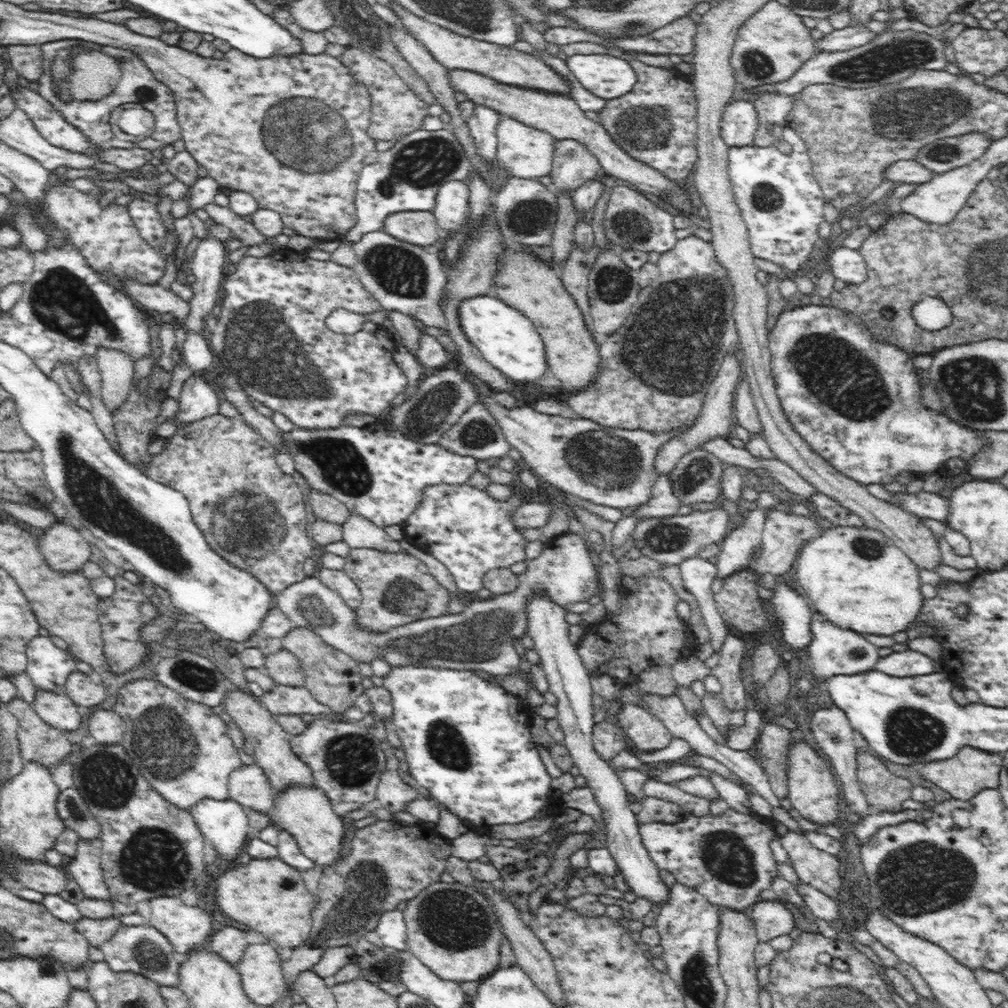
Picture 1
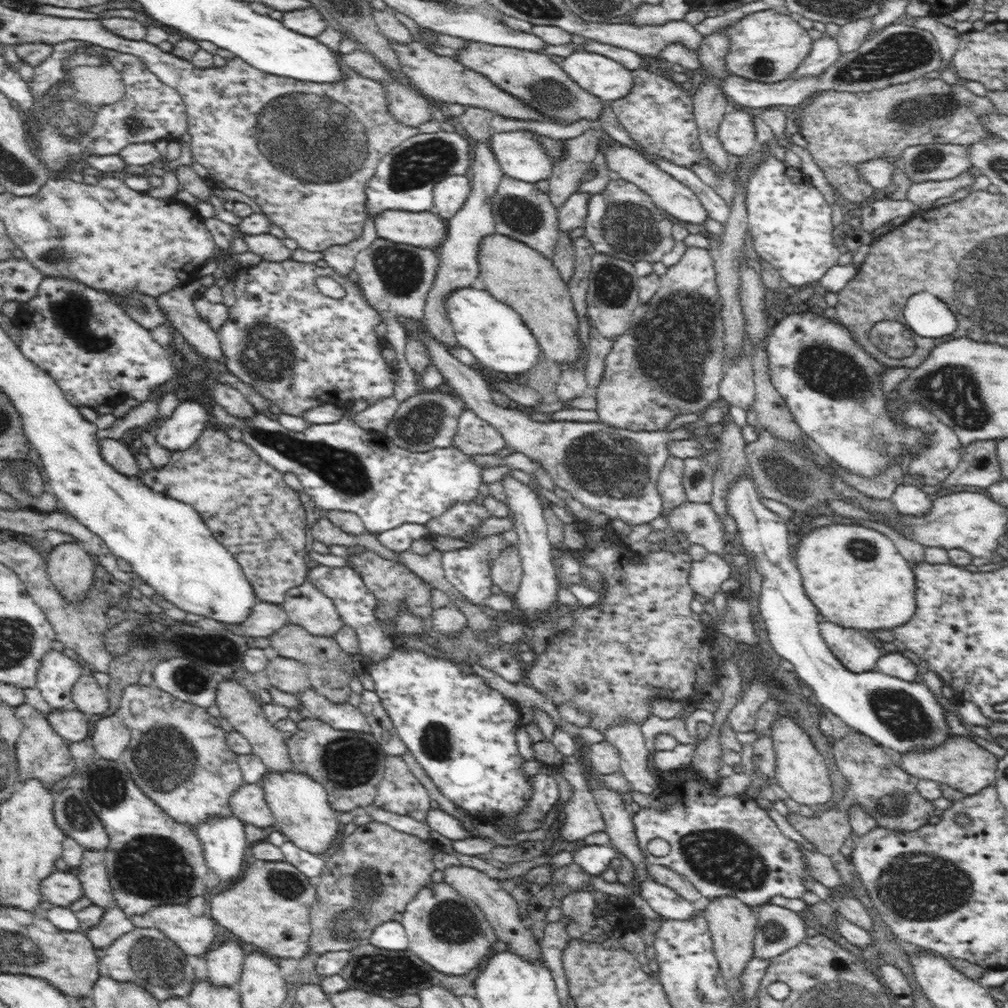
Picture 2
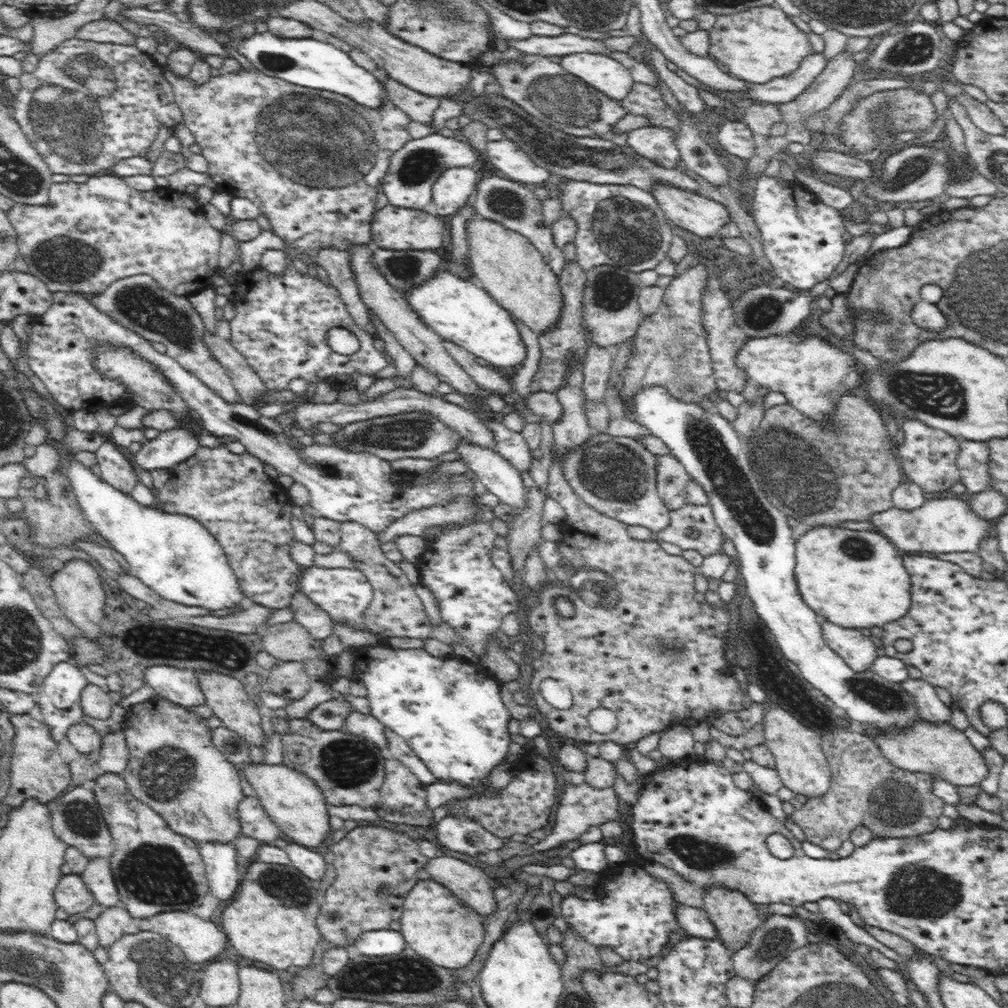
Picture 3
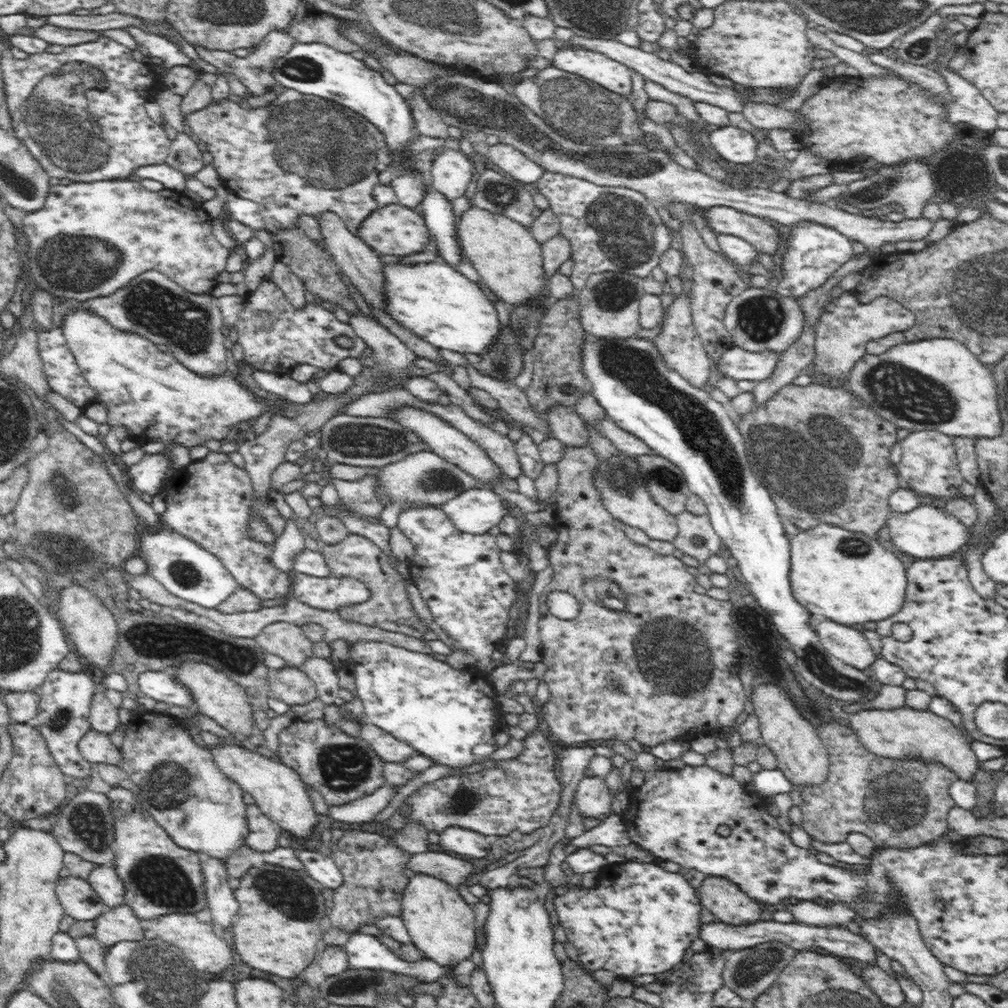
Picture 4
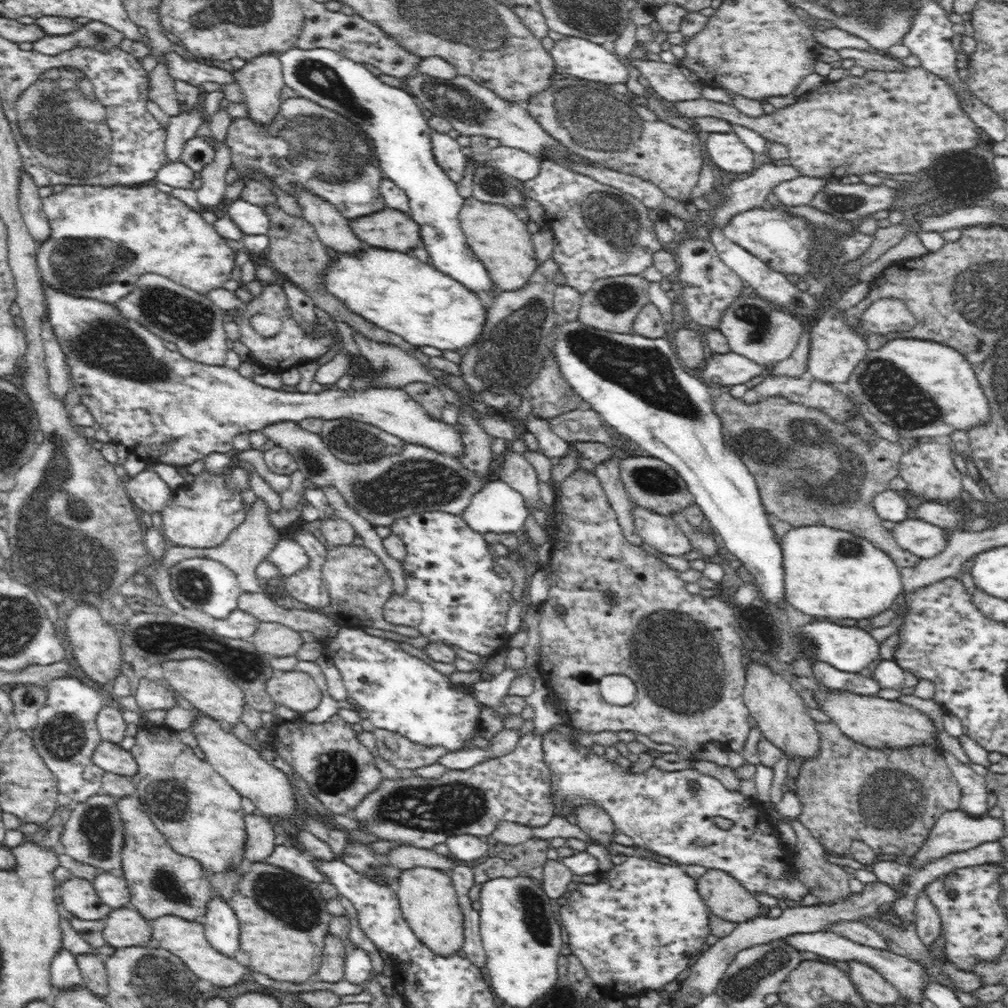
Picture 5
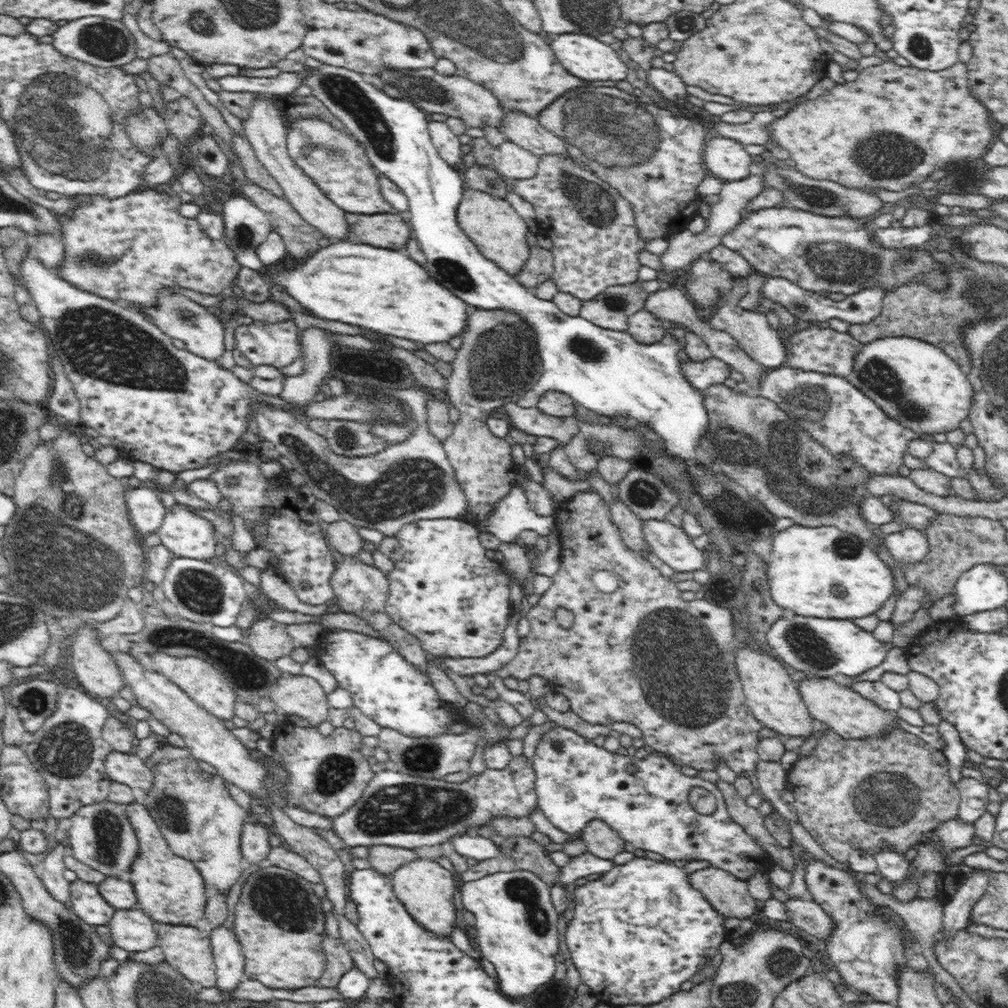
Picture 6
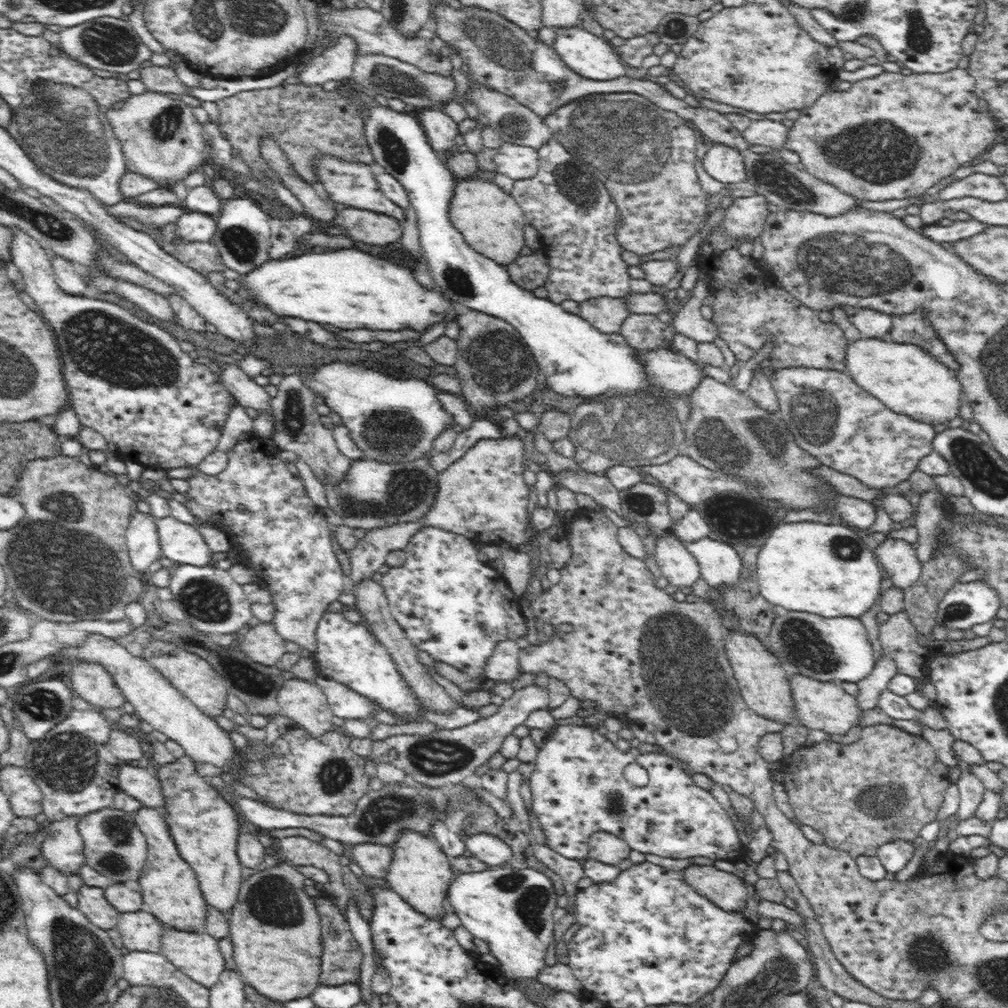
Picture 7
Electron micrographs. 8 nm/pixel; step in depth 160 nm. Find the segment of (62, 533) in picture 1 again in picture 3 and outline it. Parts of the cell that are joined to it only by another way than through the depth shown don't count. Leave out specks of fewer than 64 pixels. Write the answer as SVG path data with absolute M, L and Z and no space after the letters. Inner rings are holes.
M72 558L64 562L64 566L61 569L54 570L51 580L51 590L55 593L58 607L60 611L68 619L82 630L84 636L96 640L102 636L101 622L102 616L105 615L102 610L105 607L105 592L102 590L102 584L96 569L80 558Z

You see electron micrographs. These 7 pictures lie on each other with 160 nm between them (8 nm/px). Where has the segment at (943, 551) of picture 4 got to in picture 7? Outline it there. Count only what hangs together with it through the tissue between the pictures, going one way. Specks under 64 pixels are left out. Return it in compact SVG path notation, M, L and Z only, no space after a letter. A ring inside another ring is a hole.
M886 538L875 548L875 554L896 589L906 590L921 580L925 564L918 560L916 548L904 539Z

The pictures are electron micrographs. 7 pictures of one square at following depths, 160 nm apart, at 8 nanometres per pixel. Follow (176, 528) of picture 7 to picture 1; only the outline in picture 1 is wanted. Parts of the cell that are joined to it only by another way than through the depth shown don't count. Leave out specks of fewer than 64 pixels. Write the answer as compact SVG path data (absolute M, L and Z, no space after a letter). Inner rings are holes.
M220 413L181 424L176 416L168 417L176 424L169 445L144 466L145 473L155 480L180 491L191 507L193 521L213 551L229 563L245 570L264 584L274 597L291 584L307 578L303 564L312 555L312 538L307 533L304 492L292 475L282 472L275 459L274 448L257 430L240 416L226 417Z

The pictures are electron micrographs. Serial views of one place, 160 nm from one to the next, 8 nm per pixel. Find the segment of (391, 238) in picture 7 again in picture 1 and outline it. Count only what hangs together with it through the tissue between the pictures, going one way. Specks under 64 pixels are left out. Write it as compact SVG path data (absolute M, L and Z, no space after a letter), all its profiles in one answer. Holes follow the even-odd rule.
M433 211L388 215L382 230L400 241L422 247L435 244L441 236Z

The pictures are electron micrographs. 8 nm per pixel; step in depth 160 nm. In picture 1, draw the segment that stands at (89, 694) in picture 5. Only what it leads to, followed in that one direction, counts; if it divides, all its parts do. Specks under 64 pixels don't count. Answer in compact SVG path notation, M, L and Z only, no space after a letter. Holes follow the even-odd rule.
M36 637L27 646L26 655L28 658L25 671L30 675L33 684L46 692L65 694L64 682L68 674L77 671L74 657L64 650L57 648L49 637Z

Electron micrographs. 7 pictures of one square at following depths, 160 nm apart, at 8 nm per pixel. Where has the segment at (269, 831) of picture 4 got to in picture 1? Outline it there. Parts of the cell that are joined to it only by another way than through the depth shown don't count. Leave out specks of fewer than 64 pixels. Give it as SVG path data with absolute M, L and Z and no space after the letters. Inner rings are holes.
M254 761L242 764L230 774L228 781L229 798L241 804L245 810L272 812L275 792L264 770Z

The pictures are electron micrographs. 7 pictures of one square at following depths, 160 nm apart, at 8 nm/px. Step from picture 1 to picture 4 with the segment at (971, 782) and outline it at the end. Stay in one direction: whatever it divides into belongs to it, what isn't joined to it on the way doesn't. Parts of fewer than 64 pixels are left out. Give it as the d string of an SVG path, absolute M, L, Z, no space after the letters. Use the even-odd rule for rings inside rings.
M906 706L888 710L862 708L862 712L850 718L850 726L861 744L875 756L898 760L921 758L928 762L940 762L940 765L947 767L962 781L971 781L976 771L983 767L962 730L932 711L914 710Z

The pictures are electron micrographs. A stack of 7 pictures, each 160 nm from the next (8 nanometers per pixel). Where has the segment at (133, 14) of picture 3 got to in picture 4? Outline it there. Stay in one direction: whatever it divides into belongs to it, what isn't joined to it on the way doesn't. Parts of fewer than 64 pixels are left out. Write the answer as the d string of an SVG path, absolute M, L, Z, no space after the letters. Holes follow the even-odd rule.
M114 12L108 14L84 15L52 14L46 17L47 23L60 28L74 30L112 30L126 29L128 27L140 28L144 24L160 24L162 27L172 29L167 19L162 22L148 22L128 13ZM288 29L275 30L270 32L264 37L264 40L246 57L238 57L230 50L210 50L201 48L200 45L192 45L194 52L196 52L198 58L212 64L217 69L224 73L235 74L248 89L248 92L252 92L252 97L262 96L268 94L268 90L277 84L272 77L272 64L276 58L284 56L291 48L296 44L297 40L288 33Z

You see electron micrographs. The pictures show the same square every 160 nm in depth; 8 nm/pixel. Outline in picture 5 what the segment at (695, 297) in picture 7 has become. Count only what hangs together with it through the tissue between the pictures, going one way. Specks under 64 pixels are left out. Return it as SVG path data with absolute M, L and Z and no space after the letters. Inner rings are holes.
M740 295L724 312L718 328L726 337L730 350L750 360L770 367L786 360L800 340L803 326L801 319L776 307L773 302L759 296Z

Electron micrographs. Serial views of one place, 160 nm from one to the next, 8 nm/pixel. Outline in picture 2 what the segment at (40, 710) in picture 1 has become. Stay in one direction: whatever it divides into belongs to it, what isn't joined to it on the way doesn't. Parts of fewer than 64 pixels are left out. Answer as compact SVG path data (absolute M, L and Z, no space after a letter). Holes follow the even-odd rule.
M51 708L44 716L53 730L67 742L80 742L91 734L85 713L78 708Z

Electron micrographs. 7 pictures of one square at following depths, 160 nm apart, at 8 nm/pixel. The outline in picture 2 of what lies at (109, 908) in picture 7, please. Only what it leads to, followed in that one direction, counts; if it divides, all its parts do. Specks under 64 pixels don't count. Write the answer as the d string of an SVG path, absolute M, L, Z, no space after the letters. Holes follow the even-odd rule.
M55 871L42 882L42 895L45 900L56 906L69 907L82 896L83 890L79 878L64 872Z

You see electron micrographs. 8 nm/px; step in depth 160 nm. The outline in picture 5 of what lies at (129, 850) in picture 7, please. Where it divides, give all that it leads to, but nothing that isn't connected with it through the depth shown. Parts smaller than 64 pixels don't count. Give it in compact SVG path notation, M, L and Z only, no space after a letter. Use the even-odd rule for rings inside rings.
M94 794L86 802L71 808L65 824L62 824L59 844L61 851L74 860L104 872L121 868L121 853L124 844L123 822L120 818L116 797L109 794Z

